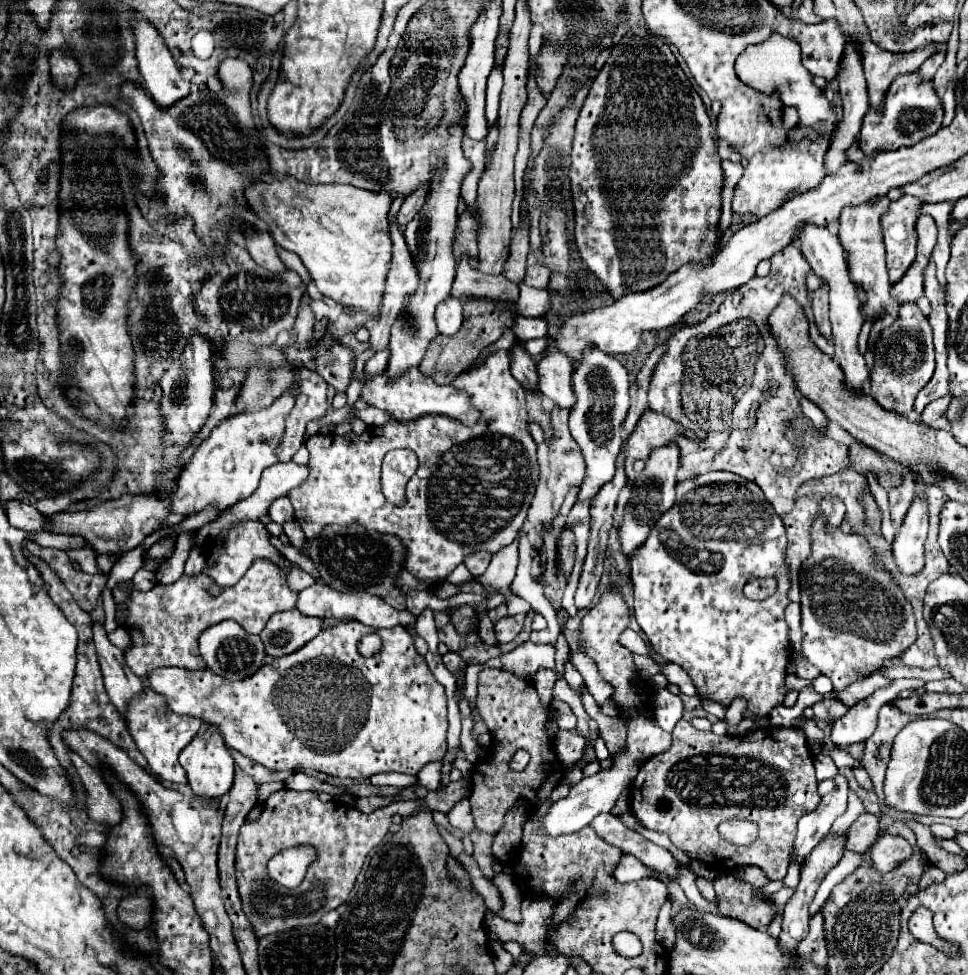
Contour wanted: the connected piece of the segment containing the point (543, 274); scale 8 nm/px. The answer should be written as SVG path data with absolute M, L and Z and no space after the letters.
M532 266L526 270L526 276L524 276L524 282L530 284L530 286L538 286L538 288L544 288L548 286L548 278L550 278L550 270L544 268L544 266Z

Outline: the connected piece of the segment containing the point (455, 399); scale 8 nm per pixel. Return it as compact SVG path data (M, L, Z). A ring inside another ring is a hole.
M418 368L408 370L402 378L398 378L392 384L388 384L388 376L384 372L374 376L374 378L368 378L366 374L362 374L362 376L364 376L362 398L370 406L376 406L376 408L382 408L384 412L388 412L394 420L408 422L408 420L414 420L414 418L420 418L420 416L426 416L426 414L444 414L444 416L450 416L450 418L458 418L464 426L474 426L482 416L472 406L470 394L466 390L458 390L452 384L438 386L438 384L434 384L434 380L422 376L418 372Z

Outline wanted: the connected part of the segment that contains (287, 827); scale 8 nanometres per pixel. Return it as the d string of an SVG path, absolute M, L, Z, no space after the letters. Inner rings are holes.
M278 790L264 802L262 812L256 820L244 822L238 836L236 848L236 882L242 900L242 910L254 926L256 938L266 934L284 932L298 926L318 924L324 914L336 910L348 898L356 876L368 856L368 852L382 842L390 828L394 814L409 816L418 810L416 800L396 802L378 808L370 814L356 810L354 806L340 802L320 802L312 792ZM342 812L342 820L340 820ZM292 846L314 846L316 862L310 864L302 884L298 888L278 886L266 874L268 860Z

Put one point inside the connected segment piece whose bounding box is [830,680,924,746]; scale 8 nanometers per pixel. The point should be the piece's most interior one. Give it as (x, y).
(858, 724)

